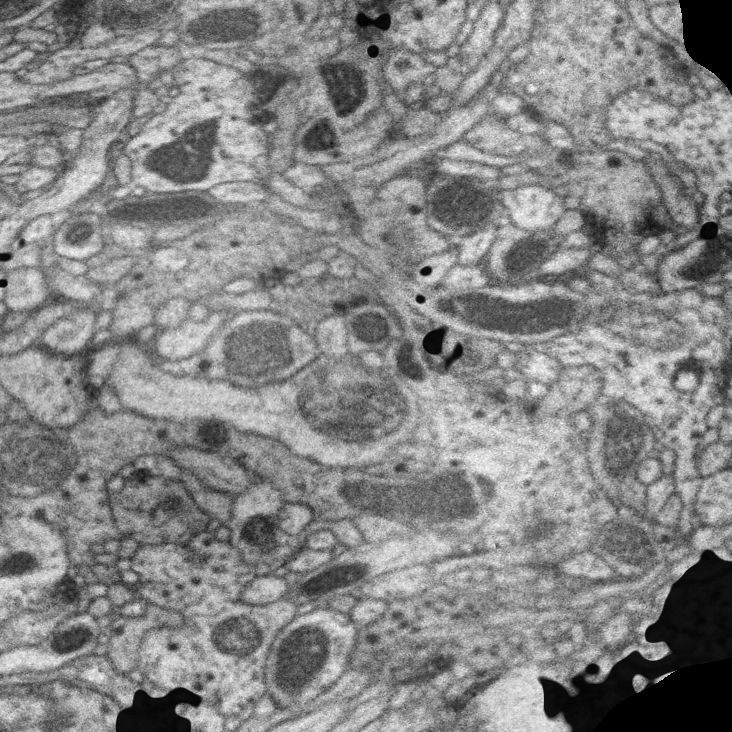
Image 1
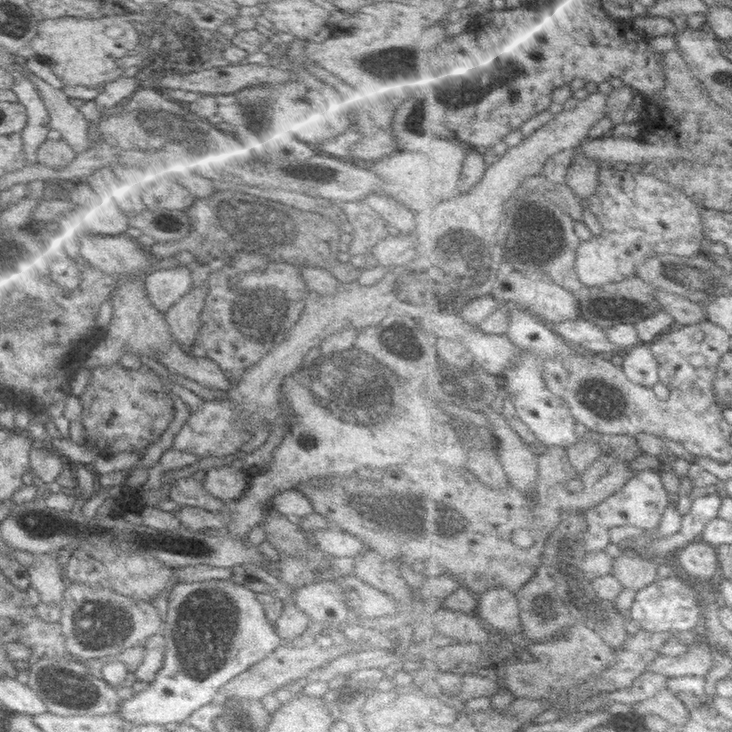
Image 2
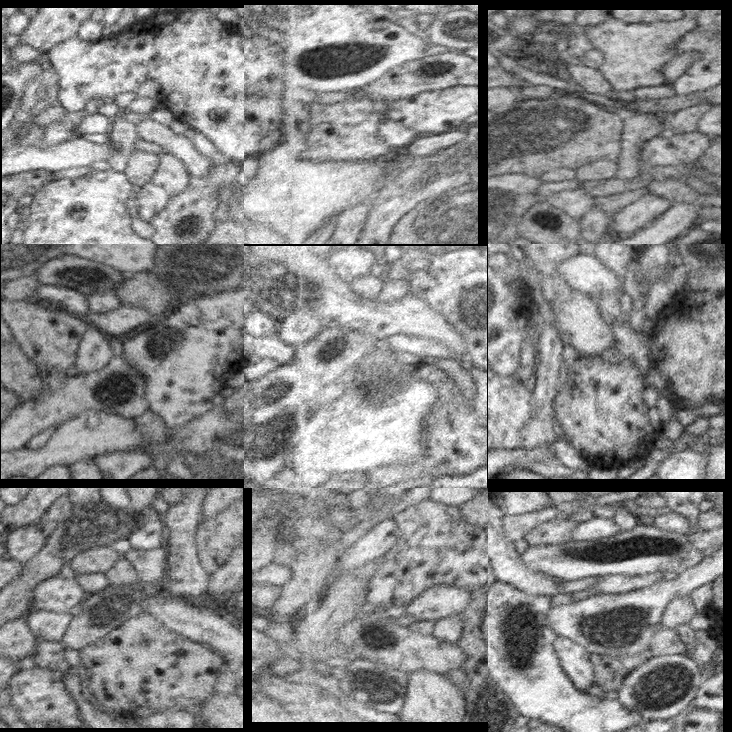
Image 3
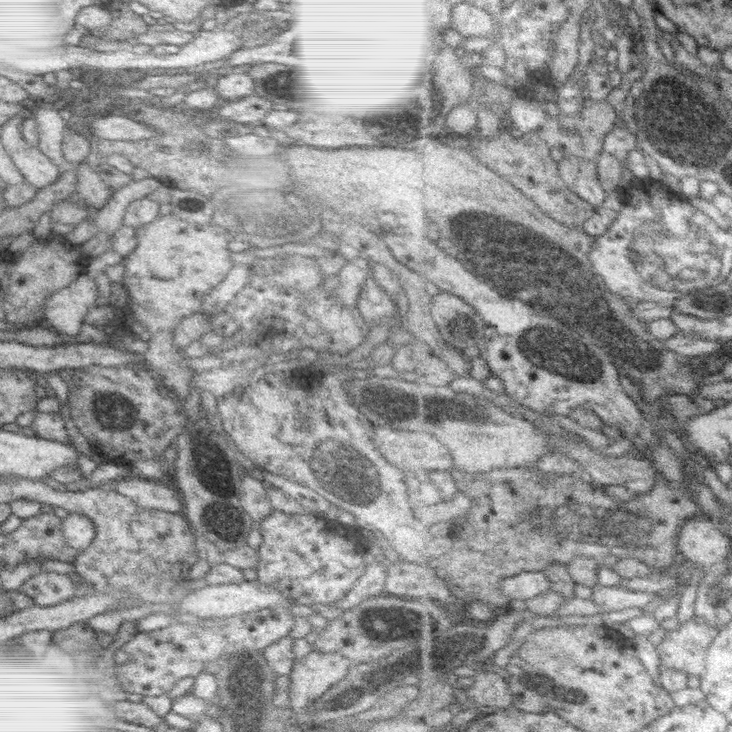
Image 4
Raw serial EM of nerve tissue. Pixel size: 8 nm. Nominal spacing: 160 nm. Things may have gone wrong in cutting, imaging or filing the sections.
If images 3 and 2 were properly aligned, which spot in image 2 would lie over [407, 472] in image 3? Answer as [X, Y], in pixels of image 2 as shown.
[331, 472]

